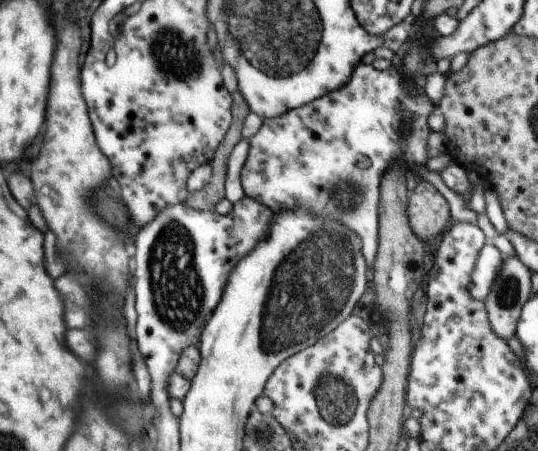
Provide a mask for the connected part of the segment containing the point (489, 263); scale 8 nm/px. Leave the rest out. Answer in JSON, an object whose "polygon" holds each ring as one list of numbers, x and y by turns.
{"polygon":[[485,243,477,257,472,272,470,293,473,298,484,301,490,293,498,272,502,269,505,255,493,244]]}

